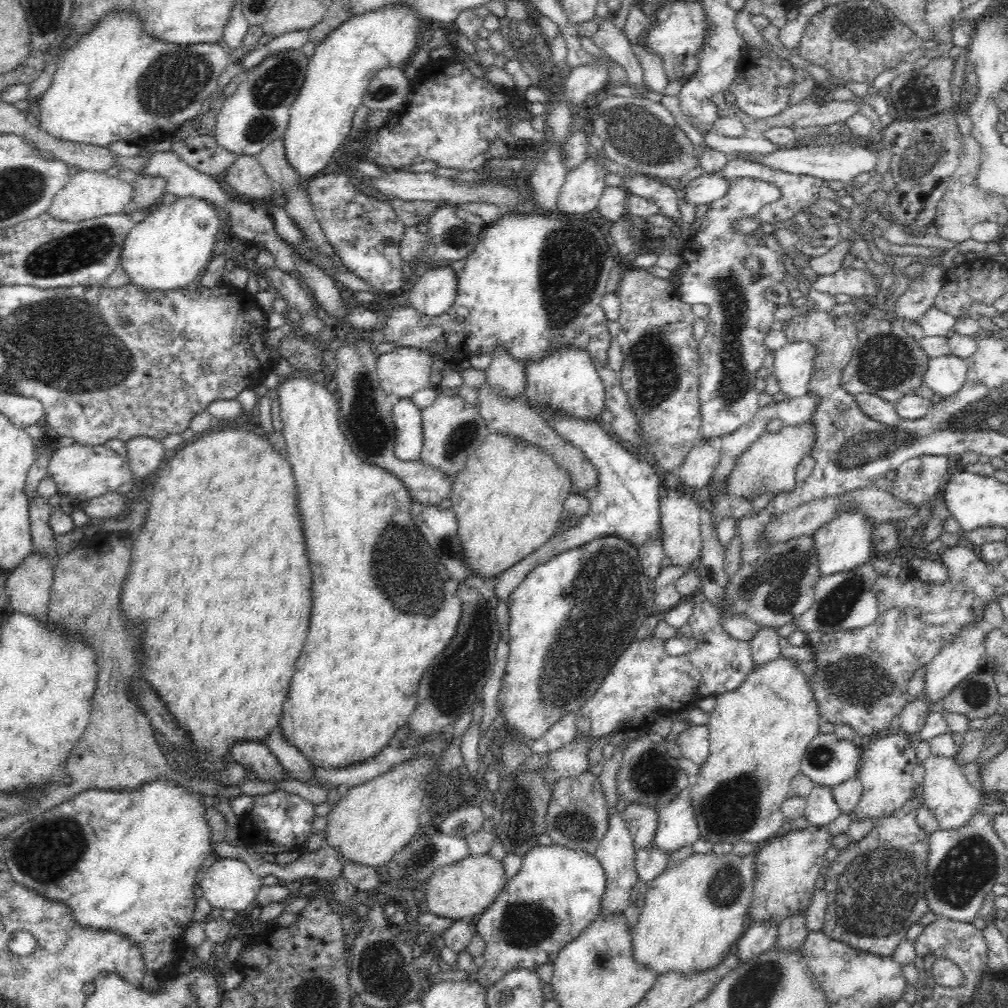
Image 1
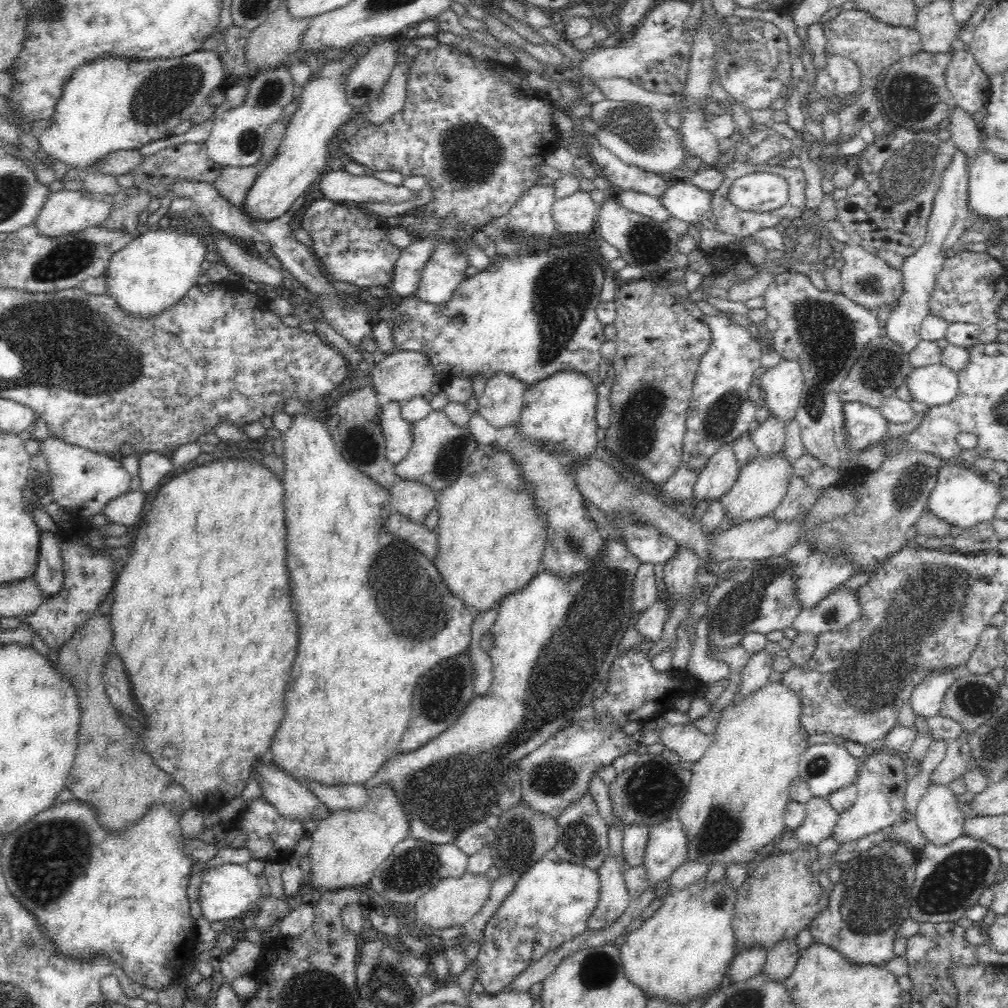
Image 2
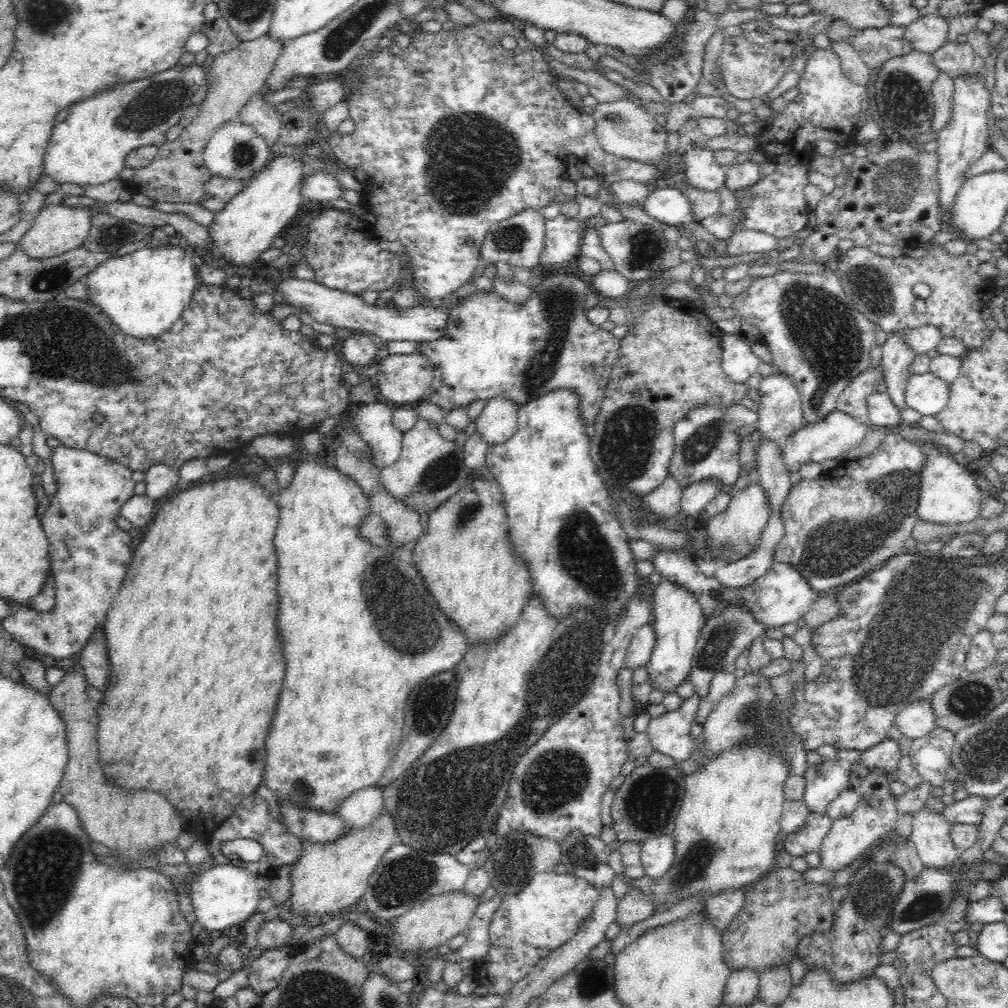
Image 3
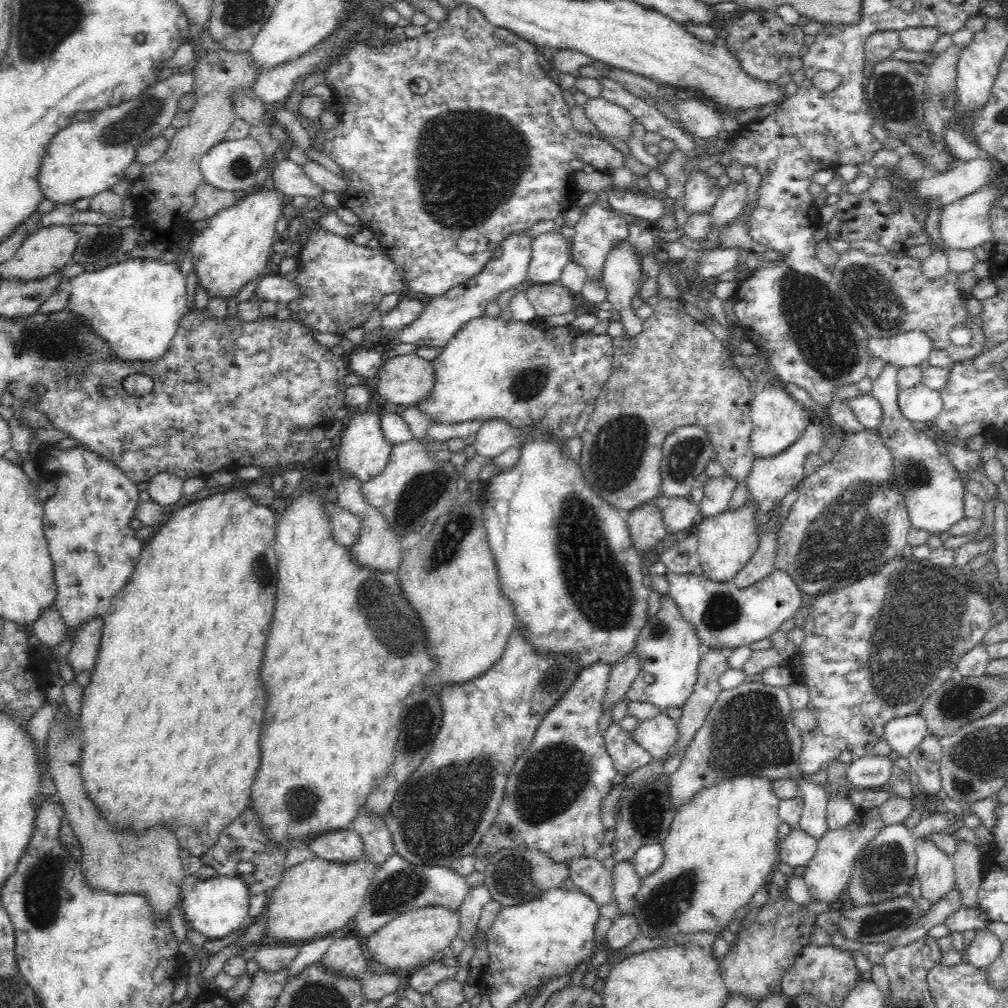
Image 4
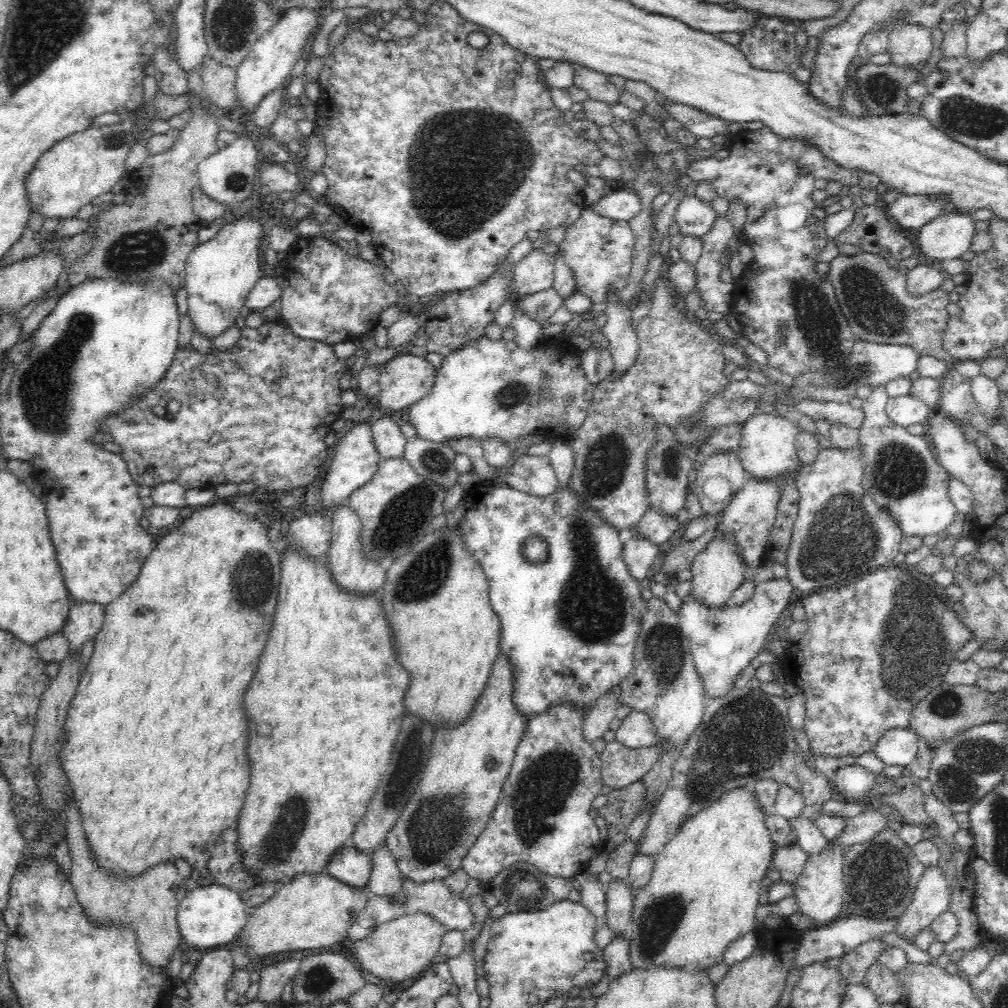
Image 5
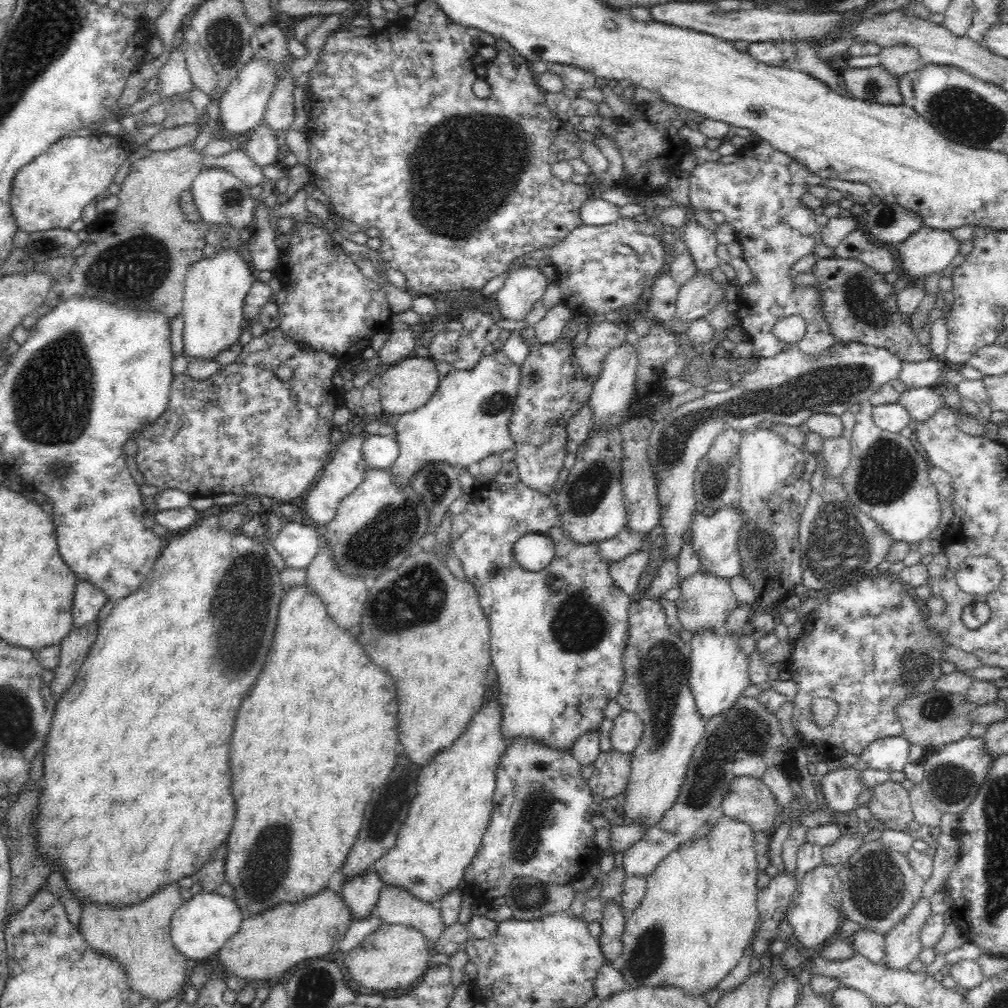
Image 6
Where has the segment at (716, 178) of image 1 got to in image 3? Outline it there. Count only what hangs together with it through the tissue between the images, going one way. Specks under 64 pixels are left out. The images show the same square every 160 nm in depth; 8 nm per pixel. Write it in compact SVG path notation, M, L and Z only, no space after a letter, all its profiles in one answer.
M668 183L665 188L657 187L646 198L643 210L653 219L681 228L698 222L689 198L678 186Z

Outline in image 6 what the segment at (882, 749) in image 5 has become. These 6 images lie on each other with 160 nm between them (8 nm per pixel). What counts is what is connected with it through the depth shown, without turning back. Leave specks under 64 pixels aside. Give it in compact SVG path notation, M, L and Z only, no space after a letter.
M903 734L876 740L860 755L869 768L900 772L908 762L911 743Z

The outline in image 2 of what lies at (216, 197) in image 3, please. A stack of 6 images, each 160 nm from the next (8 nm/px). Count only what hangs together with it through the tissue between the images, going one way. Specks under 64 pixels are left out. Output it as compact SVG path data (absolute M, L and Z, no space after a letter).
M225 166L222 168L220 176L213 182L218 192L229 200L230 204L241 206L246 200L250 187L255 183L256 177L259 175L260 168L255 166Z

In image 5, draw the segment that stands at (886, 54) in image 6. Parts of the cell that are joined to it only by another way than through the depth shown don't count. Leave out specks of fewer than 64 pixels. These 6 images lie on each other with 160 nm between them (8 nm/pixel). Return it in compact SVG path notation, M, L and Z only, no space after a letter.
M903 24L889 31L889 49L896 66L915 65L930 57L932 30L919 24Z

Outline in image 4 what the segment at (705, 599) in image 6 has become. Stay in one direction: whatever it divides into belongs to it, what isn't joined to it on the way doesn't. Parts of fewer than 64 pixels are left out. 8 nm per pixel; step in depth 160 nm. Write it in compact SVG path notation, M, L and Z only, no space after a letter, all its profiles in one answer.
M747 500L736 510L728 509L705 517L696 527L699 535L697 553L699 564L703 568L703 574L712 580L730 582L736 576L736 572L752 558L759 546L759 531L756 522L757 504Z

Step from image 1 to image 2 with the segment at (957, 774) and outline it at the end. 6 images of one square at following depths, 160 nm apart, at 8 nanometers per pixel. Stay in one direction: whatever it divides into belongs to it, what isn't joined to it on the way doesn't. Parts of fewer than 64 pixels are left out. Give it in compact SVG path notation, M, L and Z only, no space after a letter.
M930 781L913 816L927 842L948 844L964 832L968 816L959 807L961 802L948 785Z

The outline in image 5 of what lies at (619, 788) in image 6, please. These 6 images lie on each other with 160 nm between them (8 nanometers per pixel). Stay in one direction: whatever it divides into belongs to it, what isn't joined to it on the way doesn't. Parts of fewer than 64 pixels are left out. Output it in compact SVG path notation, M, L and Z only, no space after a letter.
M616 740L607 742L600 754L604 784L616 789L636 782L653 768L662 752L663 746L660 744L650 748L630 749Z

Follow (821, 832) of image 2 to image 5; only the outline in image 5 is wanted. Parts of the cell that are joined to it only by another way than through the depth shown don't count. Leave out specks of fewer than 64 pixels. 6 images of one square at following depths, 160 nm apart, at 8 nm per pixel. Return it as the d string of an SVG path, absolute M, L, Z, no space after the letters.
M797 841L788 842L786 846L776 847L772 868L777 868L780 871L781 880L797 882L808 857L804 849L799 847Z

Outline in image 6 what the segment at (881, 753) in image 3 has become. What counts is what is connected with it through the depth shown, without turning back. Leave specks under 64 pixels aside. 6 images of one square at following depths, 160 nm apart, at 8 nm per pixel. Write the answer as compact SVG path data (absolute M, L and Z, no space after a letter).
M854 767L828 771L818 783L822 787L822 796L833 812L852 811L857 806L858 795L865 790L862 772Z

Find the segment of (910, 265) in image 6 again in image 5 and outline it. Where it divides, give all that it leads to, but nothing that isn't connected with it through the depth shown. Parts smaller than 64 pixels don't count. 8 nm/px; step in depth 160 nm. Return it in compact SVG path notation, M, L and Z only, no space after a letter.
M951 208L921 226L916 234L916 245L922 261L961 258L964 252L968 252L976 234L973 215Z

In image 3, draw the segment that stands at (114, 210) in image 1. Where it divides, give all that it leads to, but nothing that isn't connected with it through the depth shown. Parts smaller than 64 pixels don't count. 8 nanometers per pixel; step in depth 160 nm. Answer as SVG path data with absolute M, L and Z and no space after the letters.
M63 201L56 204L43 204L39 213L33 217L32 226L24 232L19 242L21 242L24 252L32 259L46 259L48 256L68 252L68 250L84 244L92 228L92 215L102 211L104 208L101 207L100 203L94 206L70 206Z

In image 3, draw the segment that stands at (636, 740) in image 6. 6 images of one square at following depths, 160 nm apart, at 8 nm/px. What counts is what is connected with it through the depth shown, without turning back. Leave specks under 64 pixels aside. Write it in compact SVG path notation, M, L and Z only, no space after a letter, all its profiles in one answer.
M693 693L683 699L676 710L652 717L647 726L647 735L655 751L670 756L677 763L699 756L700 752L695 751L695 746L701 745L701 742L690 735L699 702L699 696Z

